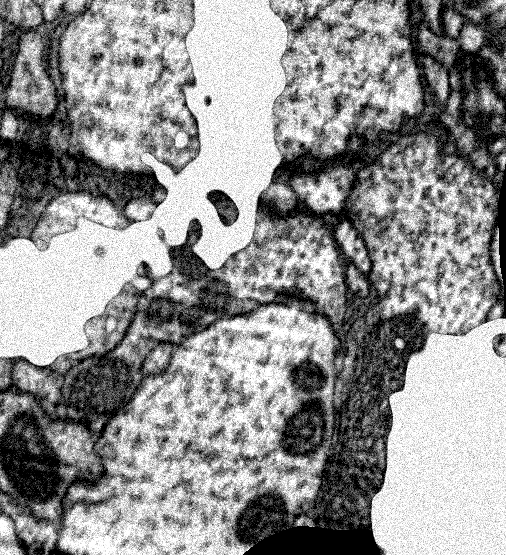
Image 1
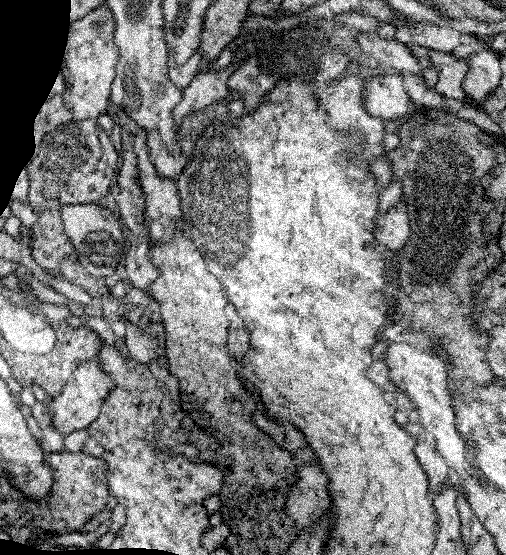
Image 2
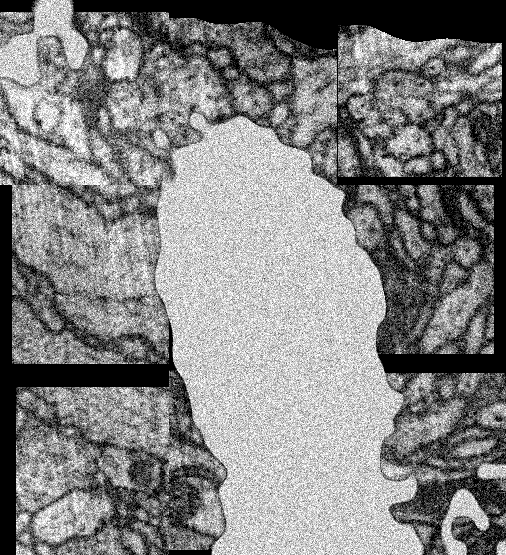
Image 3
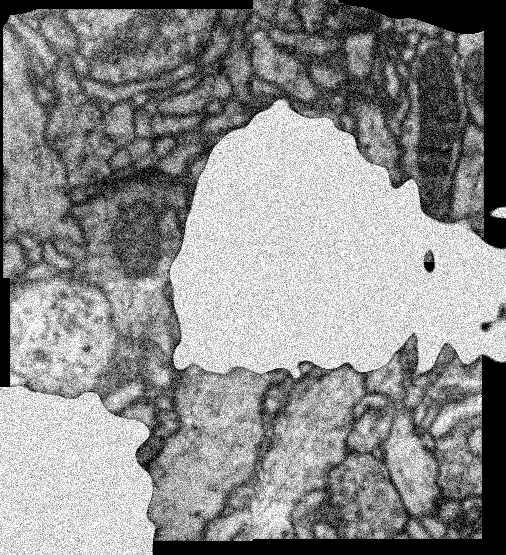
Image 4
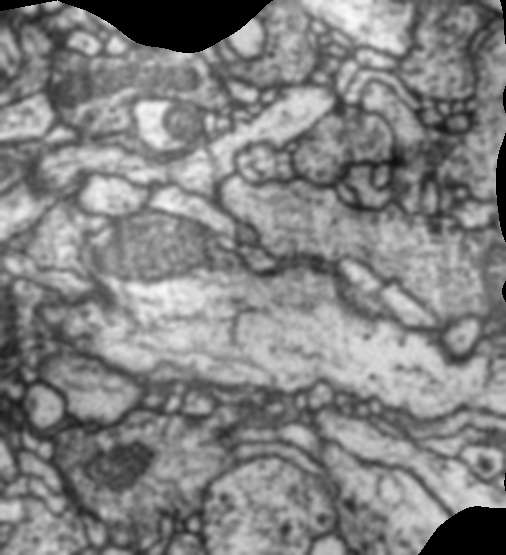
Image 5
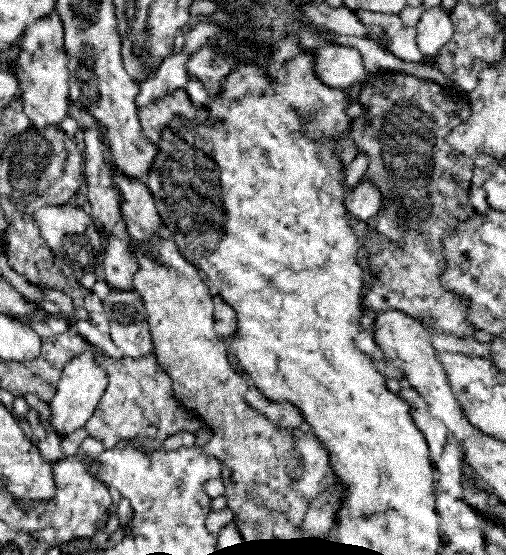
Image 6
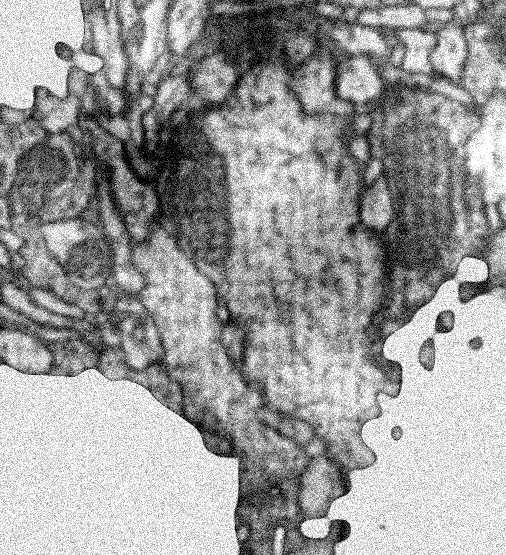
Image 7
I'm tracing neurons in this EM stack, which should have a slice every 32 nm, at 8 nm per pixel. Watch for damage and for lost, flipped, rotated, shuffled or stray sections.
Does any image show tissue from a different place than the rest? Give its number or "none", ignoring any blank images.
1

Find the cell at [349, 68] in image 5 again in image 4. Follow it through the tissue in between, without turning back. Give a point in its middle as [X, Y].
[438, 529]

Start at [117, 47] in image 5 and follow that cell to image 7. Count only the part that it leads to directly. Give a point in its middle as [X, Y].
[12, 241]

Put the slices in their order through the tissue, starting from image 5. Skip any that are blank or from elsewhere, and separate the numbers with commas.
5, 4, 3, 6, 2, 7

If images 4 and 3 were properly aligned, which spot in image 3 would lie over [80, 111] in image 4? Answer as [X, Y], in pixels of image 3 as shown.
[424, 104]

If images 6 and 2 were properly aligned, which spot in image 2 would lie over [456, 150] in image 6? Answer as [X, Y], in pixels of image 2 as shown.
[489, 193]

